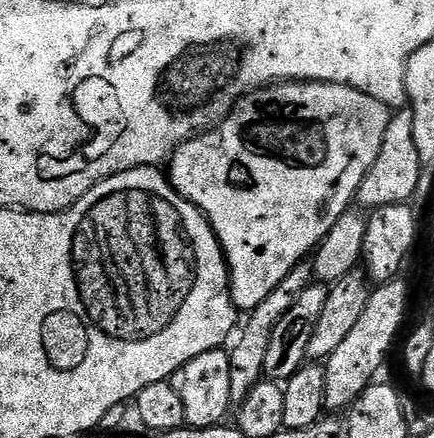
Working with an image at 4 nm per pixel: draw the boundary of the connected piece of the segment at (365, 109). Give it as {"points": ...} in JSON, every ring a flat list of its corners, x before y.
{"points":[[283,81,241,97,238,106,218,124,217,129,211,129,209,133,199,133,192,140,184,141,176,150,168,162,170,183,180,196,188,199,206,216,206,221,212,227,222,254,226,257,226,268,230,271,230,298,235,309,249,311,260,307,260,303,264,303,264,299,285,282,282,280,297,267,298,260,305,253,313,254,342,214,351,208,352,202,358,196,360,183,368,175,372,163,376,163,376,155,380,155,384,131,388,131,391,116,391,109,380,103,380,99,372,99,372,95,353,89,351,85,337,85,331,81]]}

